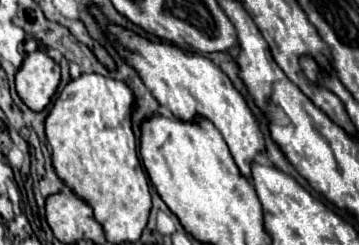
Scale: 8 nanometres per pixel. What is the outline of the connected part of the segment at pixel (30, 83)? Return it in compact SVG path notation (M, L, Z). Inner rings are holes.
M44 50L26 54L16 70L16 92L22 102L36 112L48 106L58 84L60 66Z

